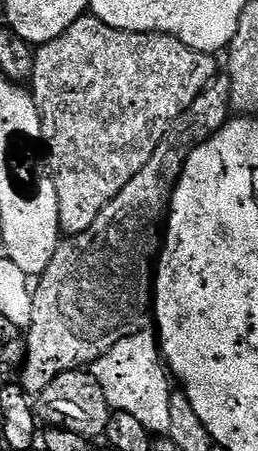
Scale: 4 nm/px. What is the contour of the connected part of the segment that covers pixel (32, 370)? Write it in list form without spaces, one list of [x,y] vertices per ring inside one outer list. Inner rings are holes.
[[[226,74],[216,75],[215,79],[208,82],[205,86],[205,90],[201,90],[201,94],[197,94],[197,98],[193,98],[193,106],[189,106],[189,110],[182,112],[165,130],[161,142],[157,142],[157,150],[153,150],[153,154],[149,157],[149,162],[145,162],[145,166],[141,166],[141,170],[137,170],[137,174],[133,174],[133,178],[129,178],[129,183],[125,185],[125,190],[121,190],[121,194],[117,194],[117,198],[113,198],[113,202],[109,202],[109,206],[105,206],[105,210],[101,210],[101,214],[97,214],[96,220],[93,221],[93,226],[89,226],[89,230],[85,230],[76,236],[67,236],[66,238],[60,239],[57,250],[53,254],[53,262],[49,262],[49,266],[44,270],[43,275],[38,277],[31,294],[32,322],[25,329],[27,354],[21,365],[21,372],[23,372],[21,385],[26,393],[38,394],[43,392],[45,386],[49,386],[49,382],[53,382],[53,378],[57,378],[66,372],[86,369],[88,366],[94,364],[97,358],[101,358],[109,350],[113,350],[113,346],[117,346],[117,342],[121,342],[138,332],[146,332],[152,327],[155,269],[160,251],[165,244],[165,225],[167,223],[167,214],[171,207],[171,196],[175,192],[177,182],[181,178],[185,162],[189,158],[191,151],[195,149],[196,144],[205,142],[222,124],[227,123],[232,112],[231,77]]]

